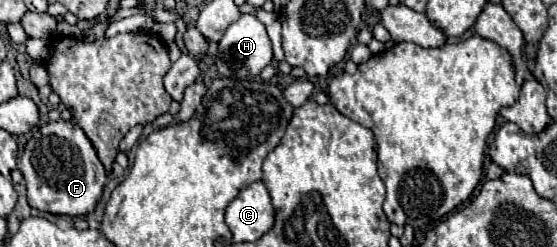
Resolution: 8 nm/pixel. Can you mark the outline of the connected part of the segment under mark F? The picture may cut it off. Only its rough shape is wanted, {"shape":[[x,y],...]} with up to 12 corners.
{"shape":[[78,124],[42,126],[20,156],[32,208],[94,212],[108,178]]}

